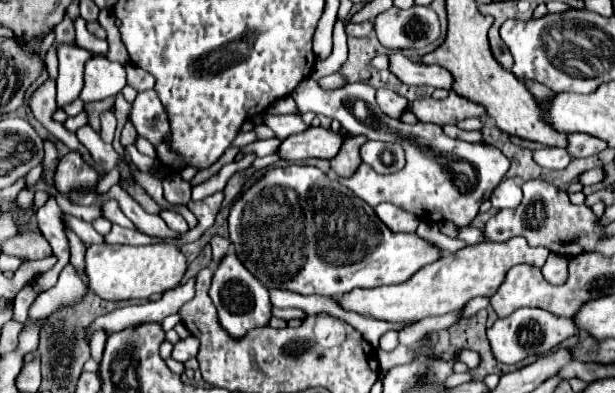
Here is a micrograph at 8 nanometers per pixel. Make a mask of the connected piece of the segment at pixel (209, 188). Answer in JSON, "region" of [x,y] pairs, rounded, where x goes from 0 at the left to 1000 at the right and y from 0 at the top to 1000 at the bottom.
{"region":[[[405,392],[405,397],[395,397],[395,407],[389,407],[389,412],[366,417],[353,443],[346,443],[346,448],[337,453],[333,463],[314,473],[314,494],[311,494],[311,504],[314,504],[314,509],[327,509],[327,504],[333,504],[333,499],[343,499],[343,494],[363,483],[363,478],[369,473],[372,453],[376,453],[382,438],[395,438],[398,427],[408,422],[411,402],[415,402],[415,397]]]}

